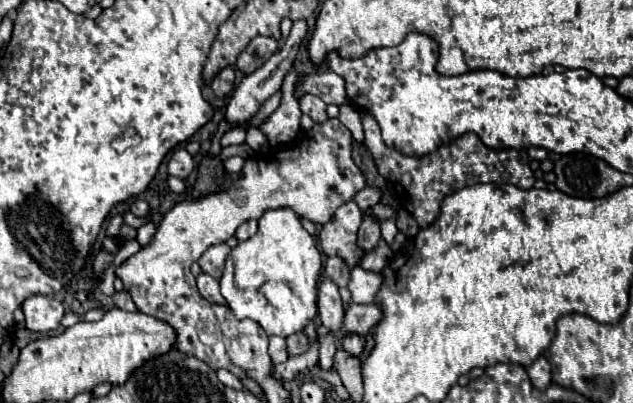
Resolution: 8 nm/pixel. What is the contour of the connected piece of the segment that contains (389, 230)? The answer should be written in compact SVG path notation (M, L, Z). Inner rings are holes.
M375 217L373 219L379 223L381 230L381 237L388 242L389 245L392 244L394 237L398 233L398 228L396 227L395 221L389 219L383 222L379 222Z

